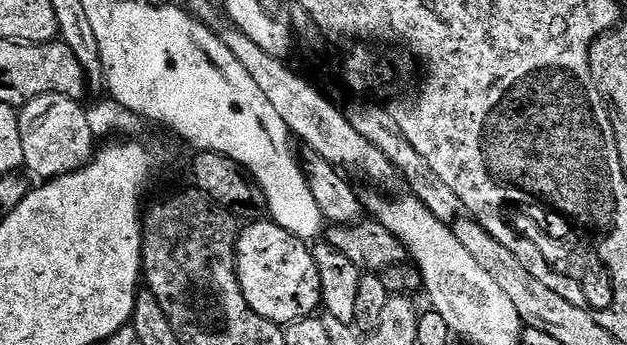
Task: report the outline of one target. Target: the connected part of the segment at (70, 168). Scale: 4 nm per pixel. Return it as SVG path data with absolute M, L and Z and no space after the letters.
M65 95L34 97L19 108L20 132L24 167L47 181L63 175L73 175L82 169L94 154L94 136L90 129L87 110L77 100Z

